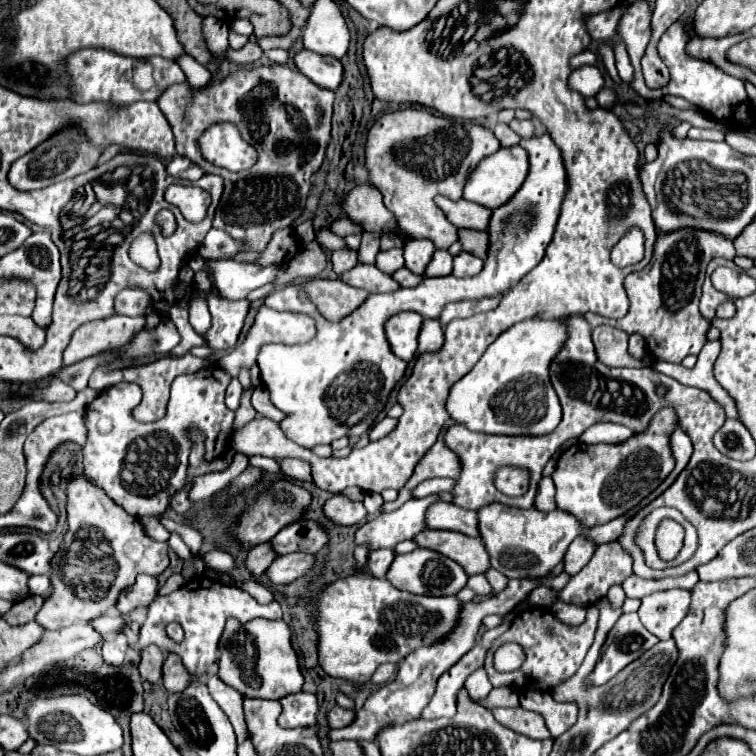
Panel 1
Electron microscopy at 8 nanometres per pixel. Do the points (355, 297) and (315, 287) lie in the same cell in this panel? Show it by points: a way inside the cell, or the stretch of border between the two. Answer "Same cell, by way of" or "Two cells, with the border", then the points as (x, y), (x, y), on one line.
Same cell, by way of (335, 286)

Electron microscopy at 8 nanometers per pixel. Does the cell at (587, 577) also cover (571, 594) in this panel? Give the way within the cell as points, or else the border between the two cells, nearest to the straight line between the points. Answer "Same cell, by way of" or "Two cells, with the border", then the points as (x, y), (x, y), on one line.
Same cell, by way of (577, 585)

